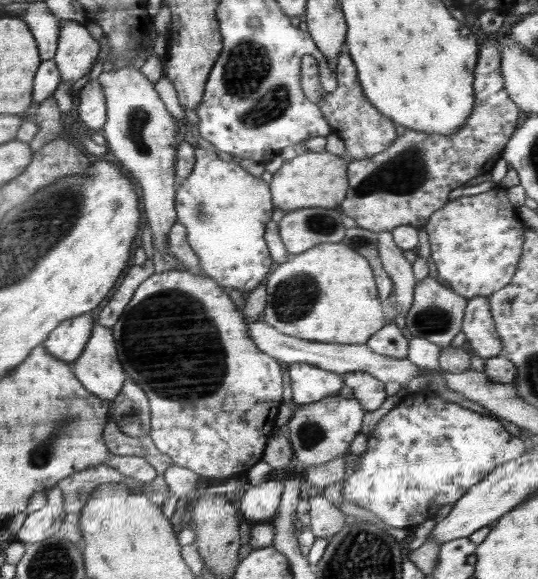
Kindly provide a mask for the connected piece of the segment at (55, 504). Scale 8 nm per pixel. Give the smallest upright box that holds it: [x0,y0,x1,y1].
[17,487,67,543]

